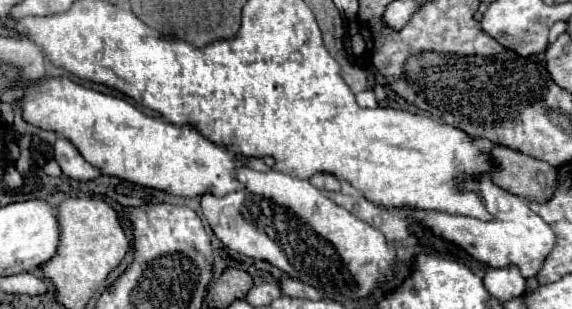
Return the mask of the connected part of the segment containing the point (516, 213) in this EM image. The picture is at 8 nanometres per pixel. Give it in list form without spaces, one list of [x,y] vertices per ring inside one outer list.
[[[484,178],[480,180],[480,184],[472,184],[472,188],[480,192],[480,198],[484,200],[488,212],[492,214],[492,220],[476,220],[470,216],[448,216],[444,212],[408,212],[408,208],[400,208],[400,212],[406,218],[414,218],[422,222],[436,236],[458,244],[478,262],[484,262],[492,268],[504,268],[514,264],[520,268],[524,278],[536,276],[544,258],[550,254],[550,250],[556,244],[556,236],[552,228],[536,212],[530,210],[526,200],[520,200],[520,196],[512,196],[510,192],[504,192],[492,180]]]

